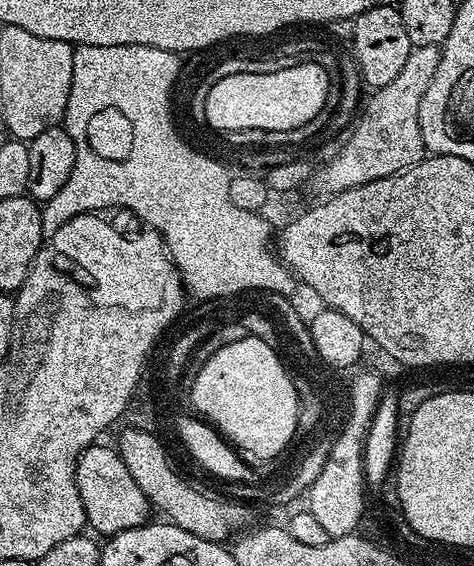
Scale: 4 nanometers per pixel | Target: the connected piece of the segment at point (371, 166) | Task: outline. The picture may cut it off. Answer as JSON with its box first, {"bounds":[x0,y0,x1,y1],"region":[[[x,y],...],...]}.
{"bounds":[320,46,440,193],"region":[[[434,46],[413,48],[398,76],[371,93],[372,97],[365,102],[364,113],[357,118],[352,133],[320,172],[329,193],[362,186],[387,176],[398,176],[424,159],[426,149],[418,126],[418,106],[422,94],[426,94],[426,86],[430,86],[430,78],[434,78],[439,57],[440,50]]]}

